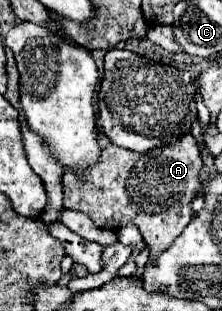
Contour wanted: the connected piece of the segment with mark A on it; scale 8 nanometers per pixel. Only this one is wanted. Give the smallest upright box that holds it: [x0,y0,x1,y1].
[63,133,201,257]

